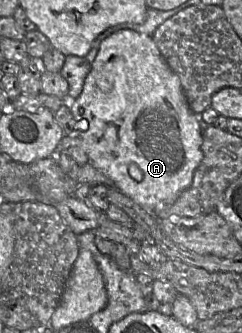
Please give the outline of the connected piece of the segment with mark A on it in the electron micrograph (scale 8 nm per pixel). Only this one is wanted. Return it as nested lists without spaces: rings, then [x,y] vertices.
[[[122,29],[105,38],[100,44],[99,51],[92,63],[92,68],[85,79],[82,93],[74,100],[70,110],[75,119],[75,130],[77,131],[77,134],[73,134],[73,136],[80,138],[82,148],[87,153],[89,162],[104,173],[110,179],[113,186],[146,211],[152,213],[153,211],[162,210],[172,204],[191,185],[194,172],[203,158],[201,148],[203,128],[188,104],[179,76],[163,58],[151,35],[139,33],[131,29]]]

